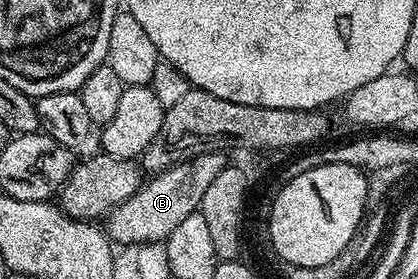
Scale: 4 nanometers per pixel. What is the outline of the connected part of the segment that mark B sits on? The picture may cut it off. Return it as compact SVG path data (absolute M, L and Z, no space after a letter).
M219 149L206 151L197 157L189 158L185 162L171 166L165 171L156 172L147 182L140 186L138 193L131 200L133 211L123 215L124 244L162 244L189 217L203 204L205 192L210 182L229 165L226 152Z

